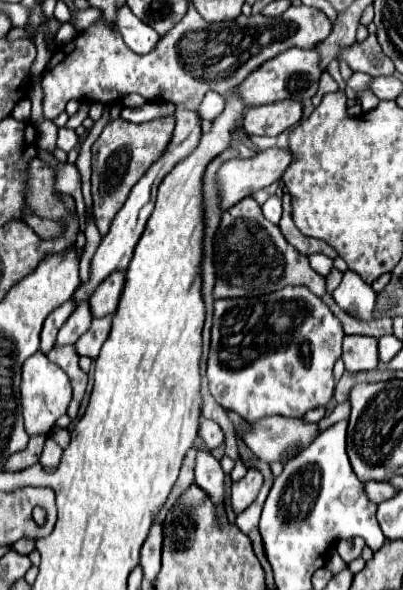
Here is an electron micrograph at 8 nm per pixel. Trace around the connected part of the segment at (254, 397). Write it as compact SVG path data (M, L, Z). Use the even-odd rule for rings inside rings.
M285 287L263 297L237 297L215 301L211 351L207 361L209 389L215 401L245 421L271 415L301 419L309 409L329 403L335 391L333 363L341 357L343 329L339 319L307 287Z

